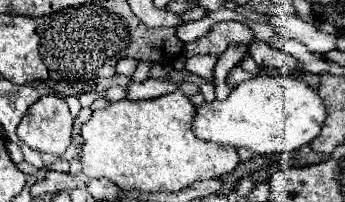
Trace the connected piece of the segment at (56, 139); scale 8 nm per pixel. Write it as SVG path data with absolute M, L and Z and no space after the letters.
M44 96L34 102L32 110L22 118L18 126L18 138L32 150L62 156L70 146L72 114L68 104L60 96Z

